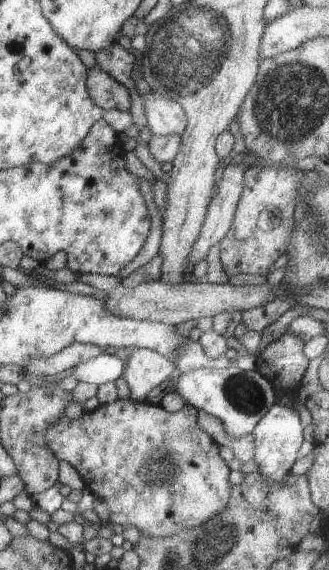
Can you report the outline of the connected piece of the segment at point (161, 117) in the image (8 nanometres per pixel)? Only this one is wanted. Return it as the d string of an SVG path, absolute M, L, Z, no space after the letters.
M152 92L144 96L145 114L149 128L154 136L171 136L172 134L182 137L187 130L187 115L184 108L162 93Z

